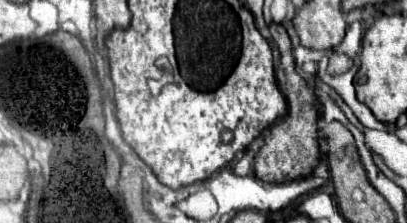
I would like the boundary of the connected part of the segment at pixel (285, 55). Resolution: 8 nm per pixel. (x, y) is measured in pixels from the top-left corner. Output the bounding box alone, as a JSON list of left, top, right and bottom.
[254,23,318,183]

